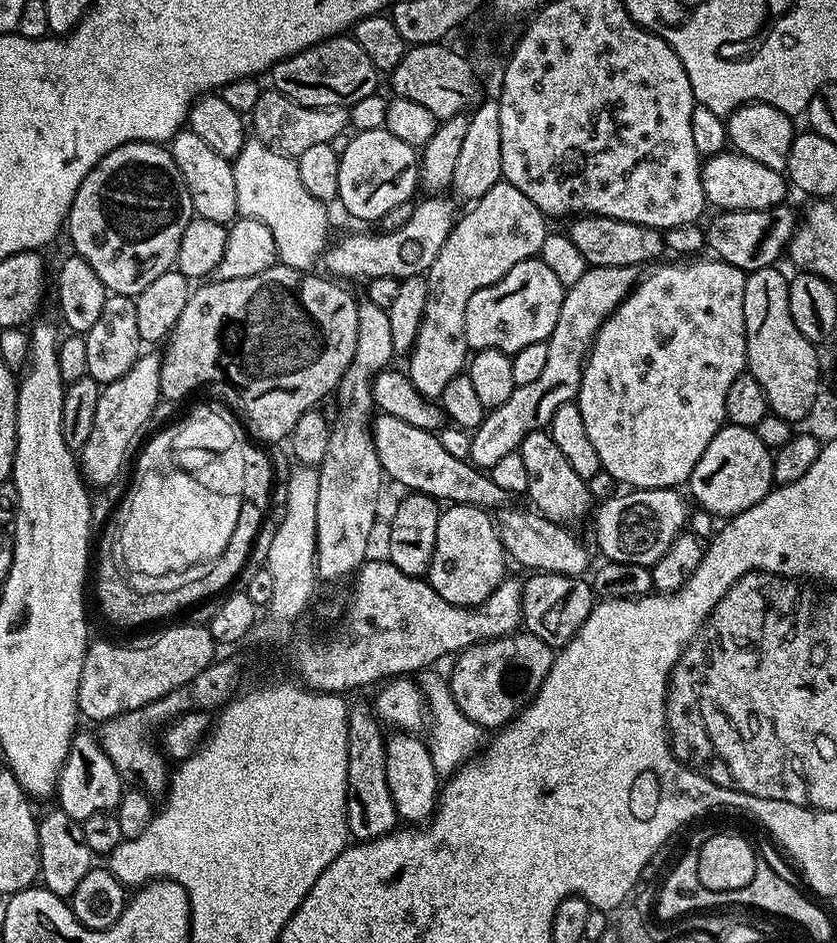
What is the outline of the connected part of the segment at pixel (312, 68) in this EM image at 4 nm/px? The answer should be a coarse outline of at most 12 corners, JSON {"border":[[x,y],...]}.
{"border":[[348,34],[270,70],[271,87],[311,108],[348,108],[378,73]]}

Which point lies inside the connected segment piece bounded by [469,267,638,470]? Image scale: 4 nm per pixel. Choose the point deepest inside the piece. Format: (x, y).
(585, 305)

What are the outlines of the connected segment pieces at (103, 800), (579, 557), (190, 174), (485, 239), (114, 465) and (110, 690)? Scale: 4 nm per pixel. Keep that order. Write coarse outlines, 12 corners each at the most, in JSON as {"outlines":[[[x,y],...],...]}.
{"outlines":[[[72,739],[56,781],[58,807],[83,821],[126,791],[99,739]],[[499,509],[507,559],[583,577],[588,552],[535,510]],[[181,130],[170,151],[193,213],[237,219],[232,161]],[[507,182],[452,225],[406,360],[438,398],[470,359],[466,302],[539,257],[544,212]],[[159,351],[101,387],[78,452],[89,485],[112,484],[161,403]],[[207,625],[93,641],[79,708],[102,724],[190,683],[218,646]]]}

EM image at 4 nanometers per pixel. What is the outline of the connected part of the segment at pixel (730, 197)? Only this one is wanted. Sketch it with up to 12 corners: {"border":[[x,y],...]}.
{"border":[[725,150],[703,161],[705,201],[725,212],[783,205],[779,172]]}

